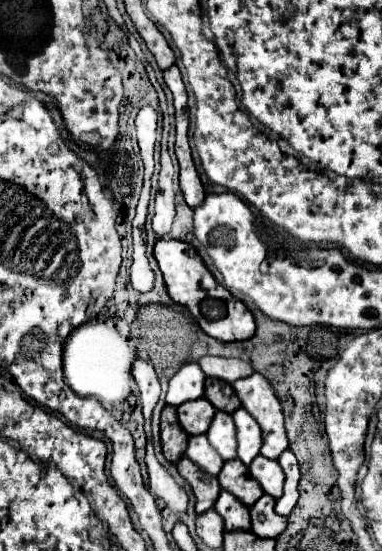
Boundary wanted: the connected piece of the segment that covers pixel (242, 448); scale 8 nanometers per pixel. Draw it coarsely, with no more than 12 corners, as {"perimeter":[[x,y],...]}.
{"perimeter":[[245,408],[233,420],[245,466],[261,450],[261,428]]}

